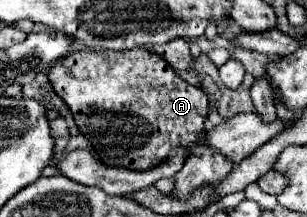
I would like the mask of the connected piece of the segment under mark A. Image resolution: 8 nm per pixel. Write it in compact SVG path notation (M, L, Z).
M127 49L127 51L75 51L63 59L59 59L47 73L49 85L53 91L63 99L63 103L73 113L73 119L79 127L79 131L89 139L93 149L97 151L99 159L107 163L109 167L127 167L133 171L145 171L155 165L159 165L171 149L175 147L191 147L191 155L179 175L175 175L175 191L171 195L179 199L187 199L191 191L195 191L201 185L217 183L219 179L225 179L233 167L233 163L227 163L223 155L217 151L211 151L211 147L203 147L203 121L207 119L209 101L207 95L195 87L177 77L177 73L155 53L147 49Z

